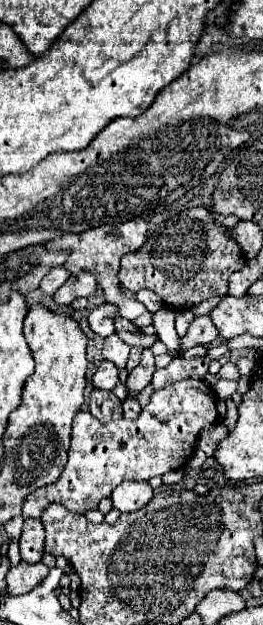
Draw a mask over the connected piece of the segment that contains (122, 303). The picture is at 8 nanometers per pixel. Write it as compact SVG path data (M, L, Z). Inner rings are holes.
M139 216L124 222L124 224L116 224L116 226L98 226L98 228L90 228L86 232L80 232L80 234L64 234L52 242L46 242L44 246L48 250L72 250L72 256L64 264L70 270L70 274L78 274L82 270L90 270L92 274L96 274L98 284L104 288L106 300L120 308L122 318L136 320L138 316L142 316L146 312L146 306L140 304L138 300L126 298L126 294L118 286L118 270L120 270L120 258L128 252L136 252L144 244L148 228L148 221Z

